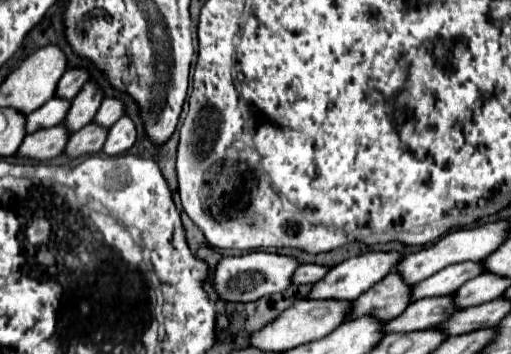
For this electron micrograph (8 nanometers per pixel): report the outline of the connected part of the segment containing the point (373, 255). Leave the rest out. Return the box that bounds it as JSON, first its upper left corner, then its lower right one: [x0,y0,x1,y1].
[309,251,403,299]

